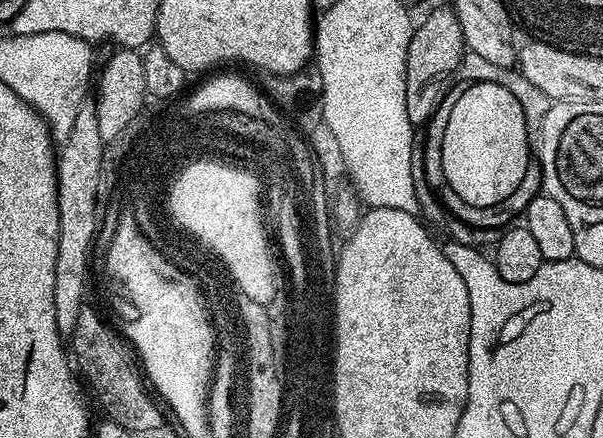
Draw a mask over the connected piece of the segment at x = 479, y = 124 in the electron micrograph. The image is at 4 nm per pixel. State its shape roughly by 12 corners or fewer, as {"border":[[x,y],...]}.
{"border":[[469,83],[442,156],[464,204],[499,202],[532,161],[524,109]]}

